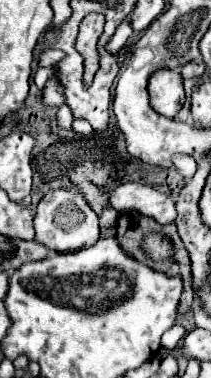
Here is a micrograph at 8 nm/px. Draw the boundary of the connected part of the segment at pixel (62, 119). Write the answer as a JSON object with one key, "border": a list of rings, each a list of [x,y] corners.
{"border":[[[66,104],[62,108],[58,108],[58,112],[56,112],[58,126],[62,126],[64,130],[72,130],[72,120],[74,120],[74,116],[70,114],[70,108],[66,108]]]}

